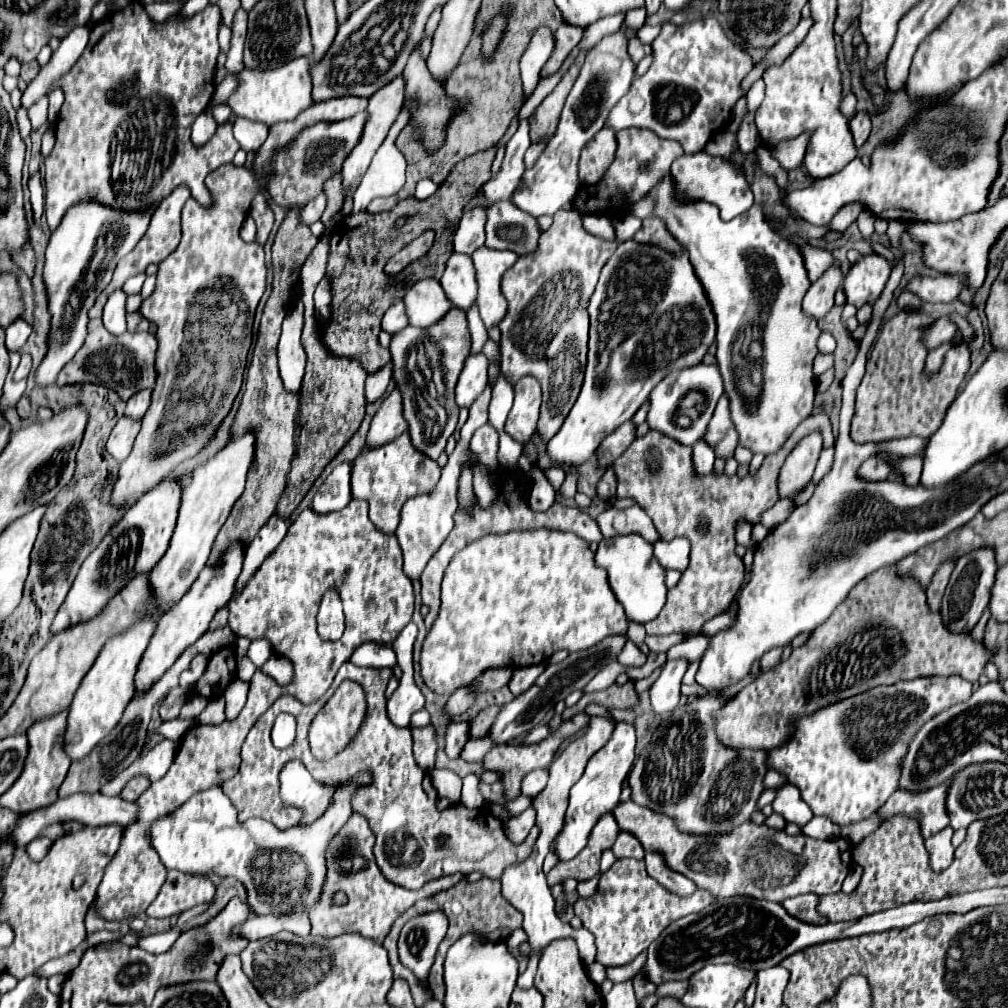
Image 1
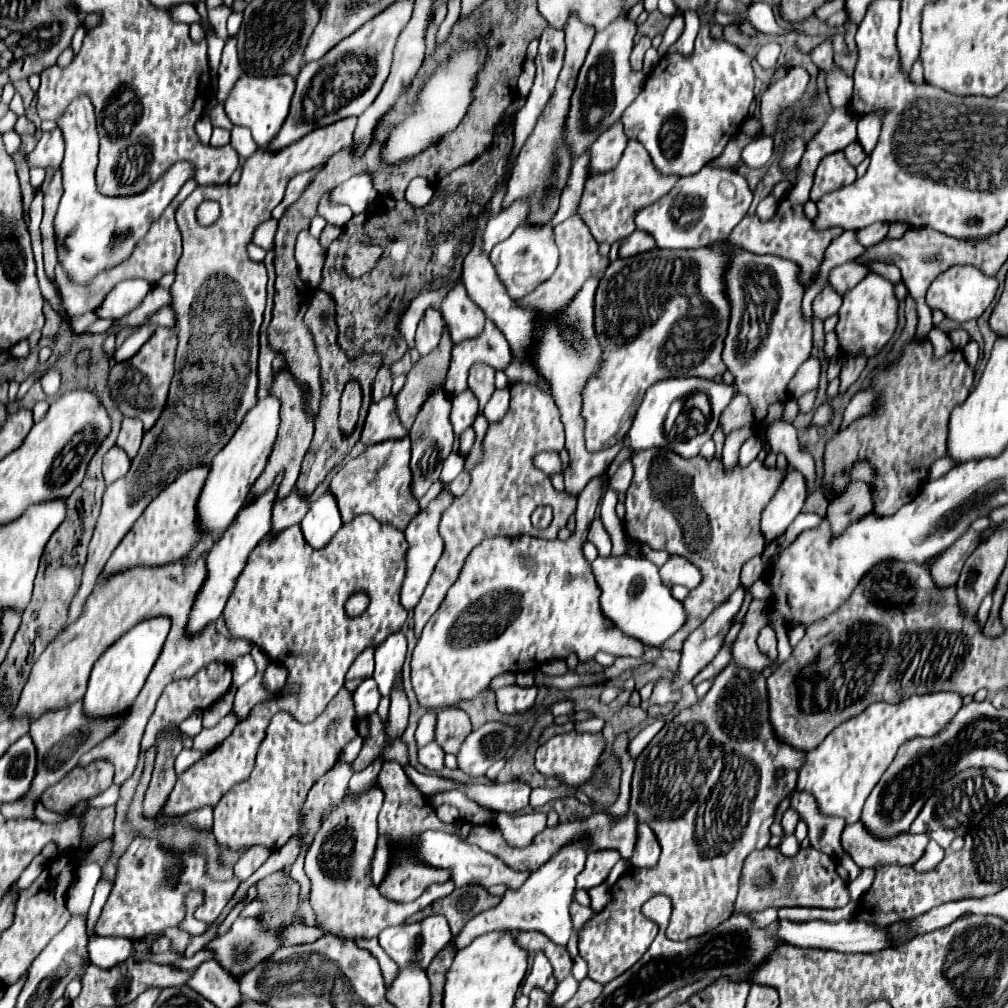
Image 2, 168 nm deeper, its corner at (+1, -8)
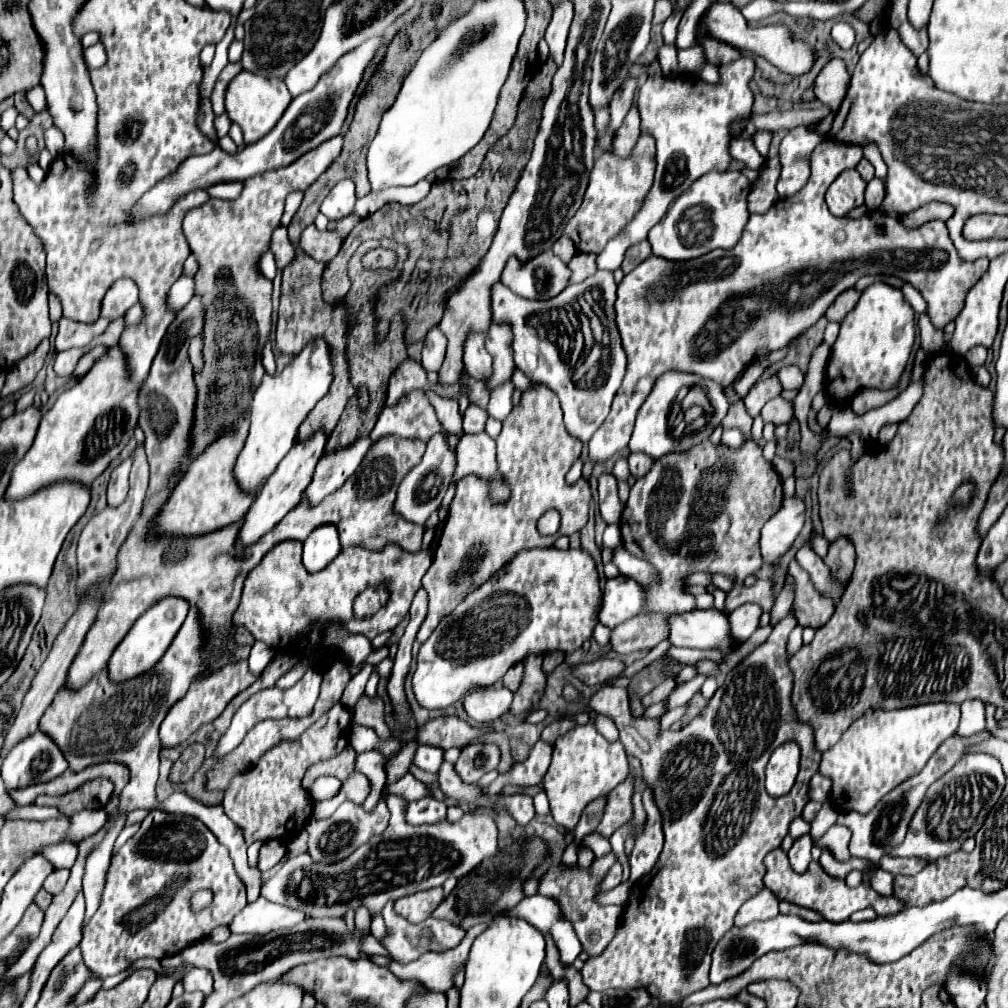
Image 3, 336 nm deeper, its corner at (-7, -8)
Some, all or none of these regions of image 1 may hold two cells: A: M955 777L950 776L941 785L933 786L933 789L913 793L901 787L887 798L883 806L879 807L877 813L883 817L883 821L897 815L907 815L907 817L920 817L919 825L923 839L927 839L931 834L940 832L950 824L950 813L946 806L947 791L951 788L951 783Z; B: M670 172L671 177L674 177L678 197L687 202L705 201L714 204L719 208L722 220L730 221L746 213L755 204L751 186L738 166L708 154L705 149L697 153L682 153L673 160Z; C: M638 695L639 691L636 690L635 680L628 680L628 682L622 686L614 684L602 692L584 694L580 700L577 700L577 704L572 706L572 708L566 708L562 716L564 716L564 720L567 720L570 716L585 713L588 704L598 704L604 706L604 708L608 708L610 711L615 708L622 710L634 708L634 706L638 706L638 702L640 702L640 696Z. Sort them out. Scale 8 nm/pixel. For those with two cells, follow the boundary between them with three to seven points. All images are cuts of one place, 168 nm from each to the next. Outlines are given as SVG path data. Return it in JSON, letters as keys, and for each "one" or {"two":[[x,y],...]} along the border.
{"A":"one","B":"one","C":"one"}

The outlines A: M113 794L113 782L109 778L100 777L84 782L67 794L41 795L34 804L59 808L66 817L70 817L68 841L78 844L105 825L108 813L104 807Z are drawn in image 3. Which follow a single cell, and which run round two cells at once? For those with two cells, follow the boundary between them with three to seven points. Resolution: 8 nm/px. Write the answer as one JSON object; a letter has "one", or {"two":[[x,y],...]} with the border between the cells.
{"A":{"two":[[103,808],[85,808],[77,811],[70,817]]}}

